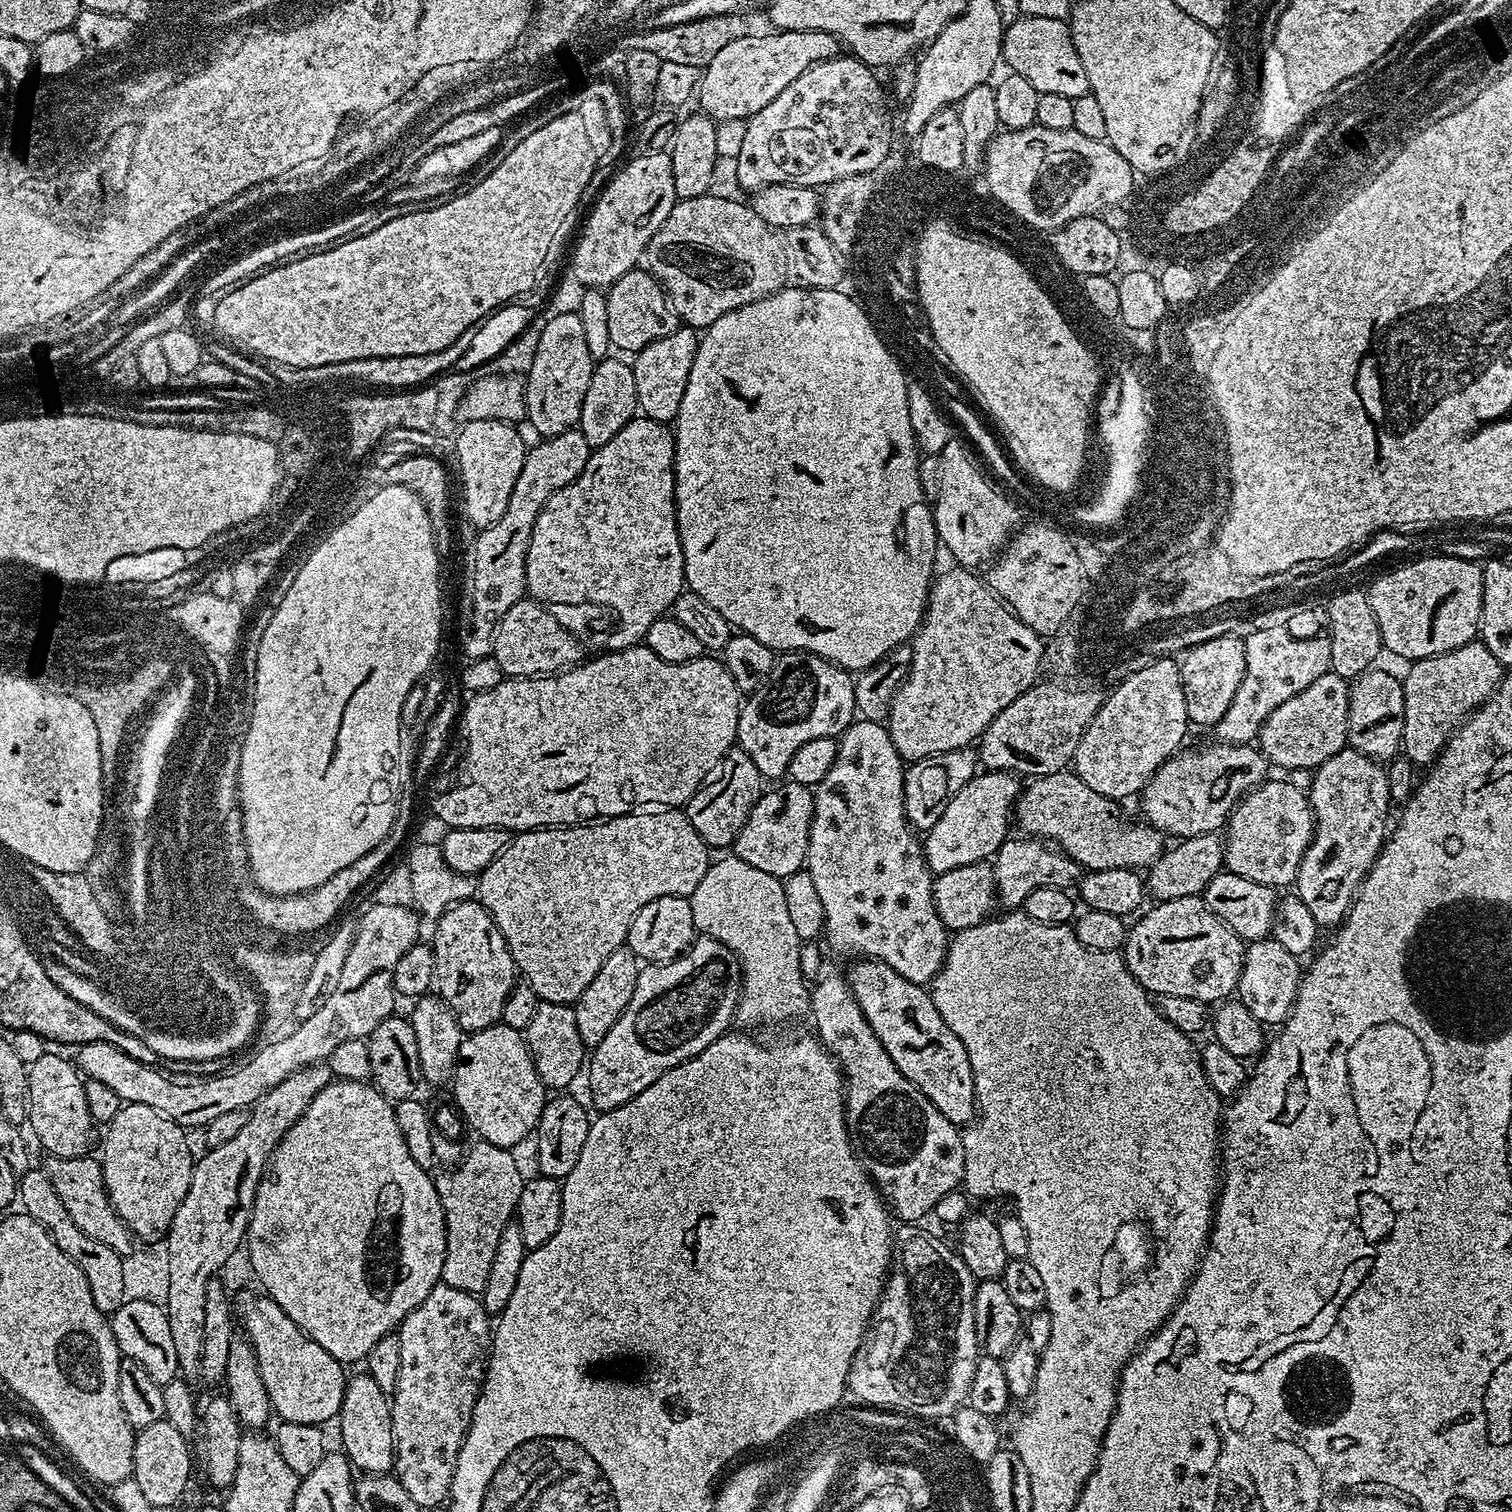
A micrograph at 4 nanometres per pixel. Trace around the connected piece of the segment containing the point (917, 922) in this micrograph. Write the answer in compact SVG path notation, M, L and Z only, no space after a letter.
M853 719L845 732L838 737L838 754L834 758L834 766L826 773L826 778L818 782L814 789L814 814L810 826L810 842L808 843L808 859L806 861L806 873L812 879L812 888L820 899L820 908L824 911L824 936L828 939L828 948L837 952L840 956L852 956L851 958L867 958L869 960L881 960L890 970L894 970L910 982L921 986L931 985L932 979L938 974L938 970L944 964L948 953L948 941L950 933L945 928L942 918L938 918L938 910L934 906L934 894L932 893L932 881L934 874L928 868L924 857L922 840L914 831L906 818L904 809L904 769L905 761L901 760L898 750L894 750L894 742L890 738L887 727L879 720Z

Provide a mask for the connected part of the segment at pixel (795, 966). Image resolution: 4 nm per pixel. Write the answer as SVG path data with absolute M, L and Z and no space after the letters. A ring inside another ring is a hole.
M725 856L725 860L720 860L717 864L716 861L709 863L702 882L698 882L690 899L697 933L707 934L722 942L740 959L742 991L740 1001L736 1003L735 1023L752 1030L759 1020L792 1020L803 1012L805 1015L810 1008L810 992L806 984L804 988L806 977L800 969L802 939L796 933L796 924L788 909L788 896L780 885L783 883L770 874L762 874L762 870L754 870L754 866L746 866L746 862L742 862L737 856Z

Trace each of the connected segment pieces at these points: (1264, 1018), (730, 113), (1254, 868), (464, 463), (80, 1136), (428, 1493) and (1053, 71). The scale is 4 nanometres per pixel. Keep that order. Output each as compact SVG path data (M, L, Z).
M1274 939L1253 940L1245 947L1242 974L1238 978L1235 995L1254 1014L1254 1018L1265 1026L1283 1025L1292 1014L1292 1007L1300 989L1302 964L1290 950Z
M776 30L771 33L773 36L759 36L753 34L743 36L730 46L725 46L723 50L718 50L714 58L708 63L708 67L703 69L698 83L698 99L700 98L699 111L707 116L709 120L721 122L728 119L740 119L747 121L748 117L758 114L762 106L774 102L798 74L802 74L810 66L814 66L823 60L832 60L841 51L842 45L836 37L825 32L785 32Z
M1265 779L1263 784L1253 788L1232 809L1226 825L1228 836L1223 837L1224 868L1242 878L1250 878L1250 882L1262 882L1271 888L1284 890L1287 884L1288 887L1295 885L1298 866L1312 840L1316 822L1312 819L1312 803L1308 800L1308 793L1303 787L1299 788L1288 780L1272 779Z
M470 420L459 425L454 439L456 468L460 472L460 492L464 495L464 516L479 530L498 522L510 502L514 482L522 470L526 443L515 423L507 420Z
M46 1050L40 1058L33 1064L27 1065L28 1070L28 1114L26 1117L27 1127L32 1127L32 1132L36 1135L36 1140L41 1144L42 1147L48 1151L49 1157L57 1156L58 1158L74 1158L75 1156L86 1156L89 1155L90 1149L88 1148L92 1144L92 1127L94 1127L94 1121L90 1114L90 1106L86 1106L86 1090L84 1089L84 1080L82 1079L81 1073L78 1071L77 1065L72 1064L64 1056L59 1056L58 1053L52 1052L56 1050Z
M443 1282L436 1284L426 1296L426 1302L400 1323L398 1335L402 1342L402 1363L398 1370L398 1386L390 1396L396 1447L394 1475L421 1510L436 1508L443 1500L445 1503L449 1499L458 1450L462 1450L480 1388L484 1385L484 1373L488 1370L493 1327L479 1295L446 1286Z
M1021 15L1005 27L1002 60L1005 65L1009 64L1011 71L1022 74L1040 94L1062 94L1071 100L1089 95L1082 58L1074 50L1071 27L1063 19Z

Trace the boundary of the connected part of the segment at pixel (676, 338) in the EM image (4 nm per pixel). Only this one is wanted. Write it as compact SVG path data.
M678 326L670 334L650 342L631 361L634 370L634 386L638 386L636 407L651 420L675 421L678 406L682 406L682 394L686 390L686 378L690 378L690 366L694 366L694 354L700 345L697 329Z

